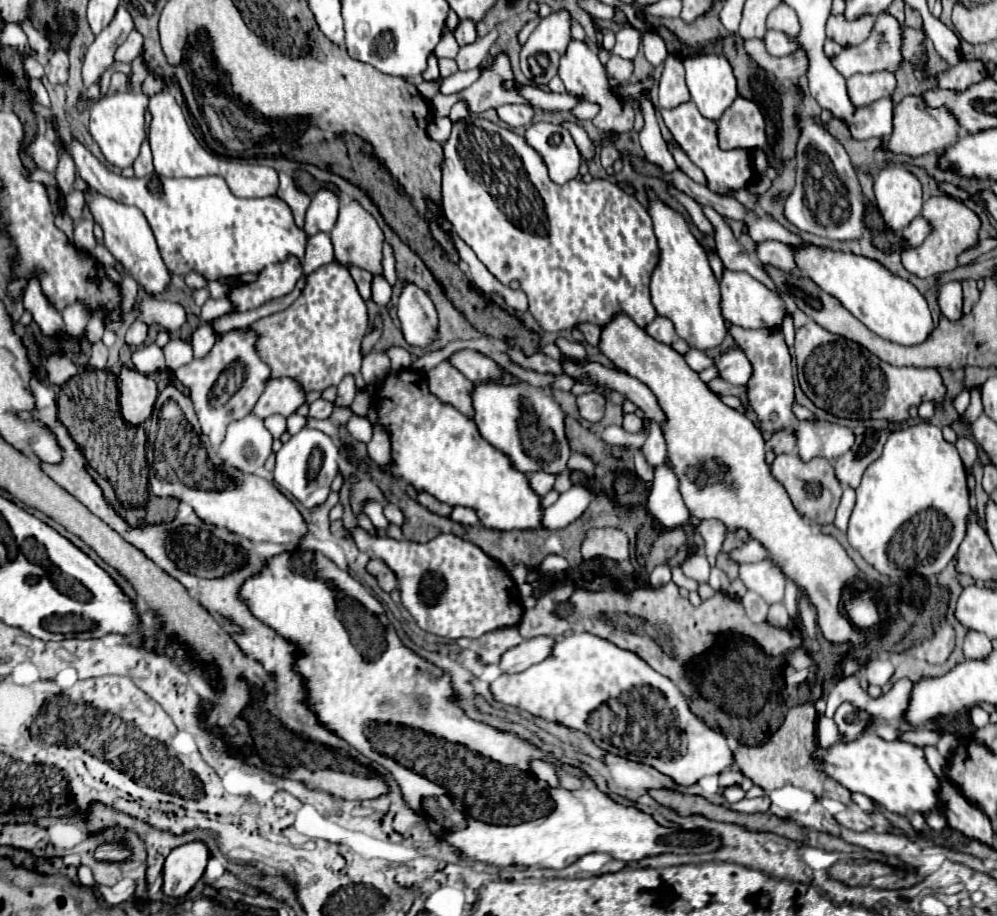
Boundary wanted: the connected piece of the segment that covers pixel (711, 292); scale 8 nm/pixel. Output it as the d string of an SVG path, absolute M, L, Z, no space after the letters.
M650 187L646 189L646 197L648 213L654 219L654 233L660 247L660 259L650 281L652 303L658 315L664 315L674 323L676 335L682 337L692 349L714 349L724 341L728 329L720 309L718 281L710 269L708 255L690 233L682 213L668 207Z

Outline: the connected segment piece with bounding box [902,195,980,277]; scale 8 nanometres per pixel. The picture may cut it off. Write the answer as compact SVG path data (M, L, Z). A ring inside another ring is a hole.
M938 195L938 197L930 197L924 207L922 207L922 215L926 219L930 219L930 223L934 225L930 237L926 237L926 241L918 247L914 247L912 251L904 251L902 253L902 265L906 271L918 275L918 277L932 277L932 275L942 275L948 273L952 269L958 267L956 259L962 251L974 247L978 243L978 229L980 229L980 219L976 217L974 211L970 211L964 203L946 197L946 195Z

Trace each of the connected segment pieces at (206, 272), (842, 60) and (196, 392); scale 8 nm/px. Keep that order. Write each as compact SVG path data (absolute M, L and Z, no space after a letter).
M66 135L62 141L56 141L60 149L66 149L77 165L79 176L98 193L120 201L124 205L138 207L144 217L148 219L152 233L158 241L160 255L168 267L168 271L186 275L188 271L198 271L206 279L228 279L242 273L258 273L270 261L284 261L286 257L294 255L304 259L304 245L306 233L294 225L290 207L280 201L278 197L264 197L264 199L240 199L236 197L222 177L198 177L198 179L168 179L146 175L142 179L126 179L108 171L76 137Z
M888 13L878 15L872 35L862 45L848 47L838 57L830 57L830 61L842 77L884 69L898 71L898 63L902 61L898 21Z
M252 329L228 331L222 337L216 337L216 343L206 357L194 359L192 363L180 367L178 373L174 371L174 375L178 375L176 379L190 389L190 399L194 403L202 431L204 435L208 435L214 447L220 447L226 437L226 429L232 421L238 421L254 411L260 395L264 393L270 381L272 371L260 359L256 349L258 337L260 335Z

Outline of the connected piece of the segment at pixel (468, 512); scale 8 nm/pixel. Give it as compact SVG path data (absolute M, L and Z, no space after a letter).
M454 507L452 515L450 515L454 521L462 523L462 525L476 525L478 523L478 515L474 509L470 507Z

